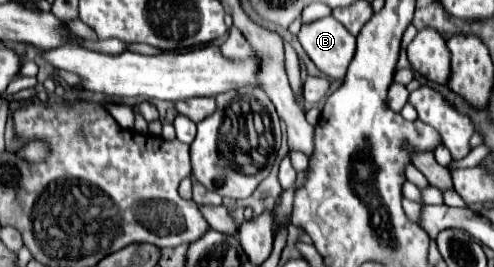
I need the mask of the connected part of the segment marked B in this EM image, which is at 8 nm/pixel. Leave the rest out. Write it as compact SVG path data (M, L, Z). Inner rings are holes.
M323 17L303 25L299 43L321 73L339 81L345 79L355 55L355 37L335 17Z

